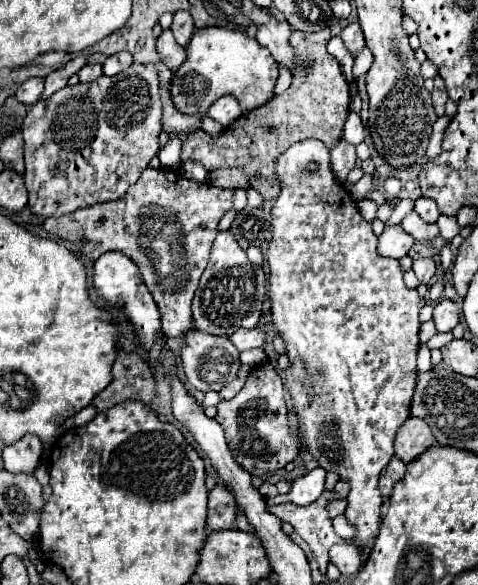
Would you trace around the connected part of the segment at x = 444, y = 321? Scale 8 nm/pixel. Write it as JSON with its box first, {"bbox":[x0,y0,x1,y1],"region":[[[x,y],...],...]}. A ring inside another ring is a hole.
{"bbox":[433,300,459,332],"region":[[[453,300],[437,302],[435,310],[433,310],[433,322],[437,326],[437,332],[451,332],[459,324],[457,302],[453,302]]]}

